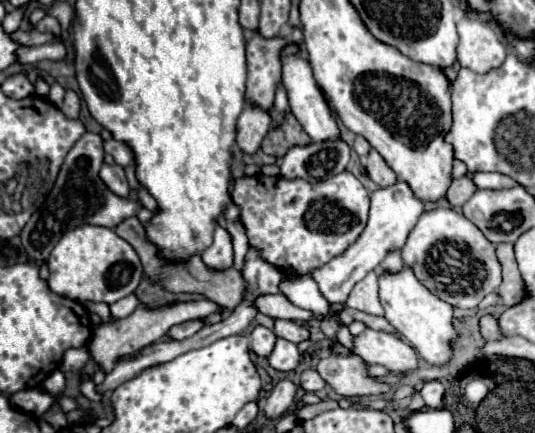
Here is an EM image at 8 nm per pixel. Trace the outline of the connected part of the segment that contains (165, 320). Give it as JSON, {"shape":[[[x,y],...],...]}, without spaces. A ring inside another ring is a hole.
{"shape":[[[208,298],[202,300],[192,300],[192,302],[174,302],[168,306],[158,306],[158,308],[148,308],[144,304],[138,304],[138,308],[120,320],[114,320],[110,314],[110,306],[108,304],[98,304],[98,302],[86,302],[84,304],[88,308],[88,312],[96,312],[100,316],[100,326],[94,330],[92,338],[90,338],[90,354],[92,358],[102,366],[104,372],[110,372],[116,362],[120,360],[120,356],[126,354],[136,354],[140,348],[158,342],[162,336],[166,336],[166,332],[170,330],[170,326],[180,324],[180,322],[188,322],[188,320],[202,320],[214,312],[224,312],[224,308]]]}

